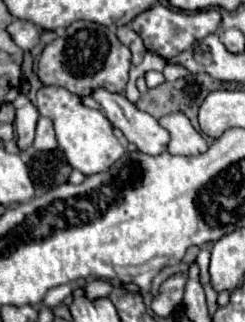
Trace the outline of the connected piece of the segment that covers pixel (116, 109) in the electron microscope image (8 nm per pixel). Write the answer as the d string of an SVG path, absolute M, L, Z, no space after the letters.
M96 91L92 97L102 105L108 121L118 127L124 137L132 141L142 153L160 155L166 151L170 133L152 115L136 111L134 103L118 93Z

